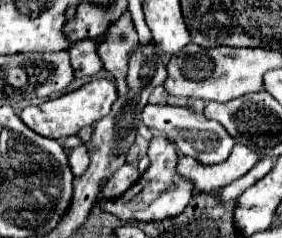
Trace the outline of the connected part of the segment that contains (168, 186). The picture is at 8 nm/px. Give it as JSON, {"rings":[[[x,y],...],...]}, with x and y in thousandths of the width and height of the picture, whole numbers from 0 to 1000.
{"rings":[[[546,571],[532,588],[525,613],[525,664],[532,664],[532,697],[525,714],[489,748],[489,765],[447,798],[447,815],[397,832],[397,840],[362,840],[348,849],[348,866],[404,908],[418,908],[426,924],[582,924],[582,916],[617,916],[631,899],[645,899],[645,882],[667,866],[688,782],[674,782],[674,765],[645,765],[645,748],[631,748],[631,647],[624,647],[624,613],[617,597],[603,597],[582,571]]]}

